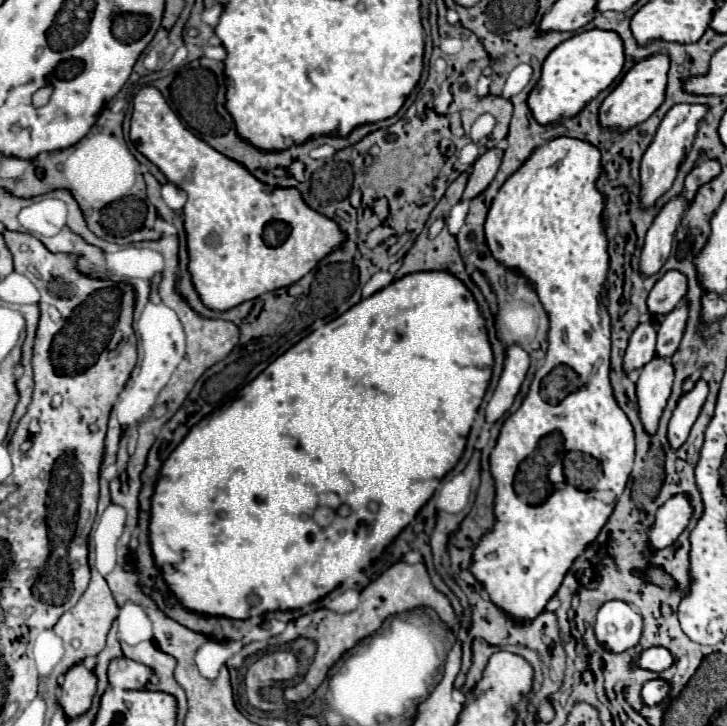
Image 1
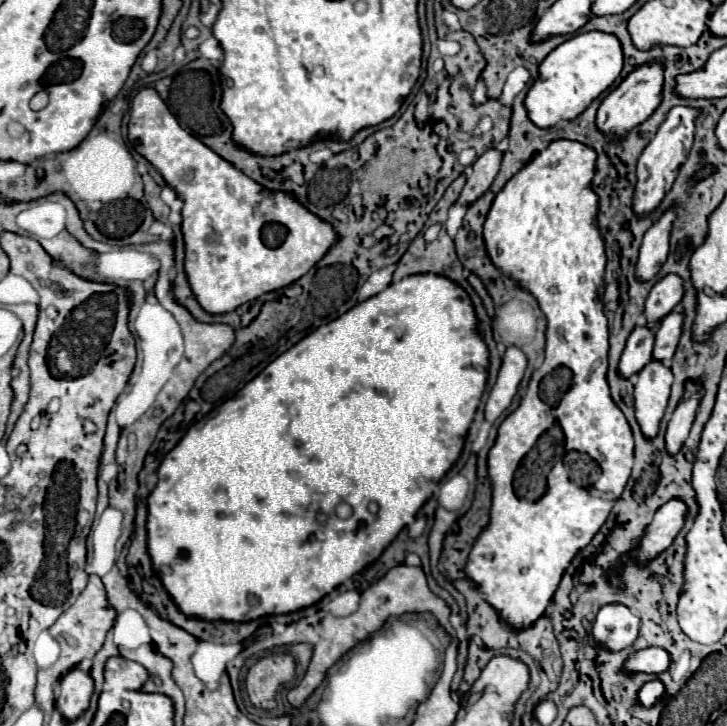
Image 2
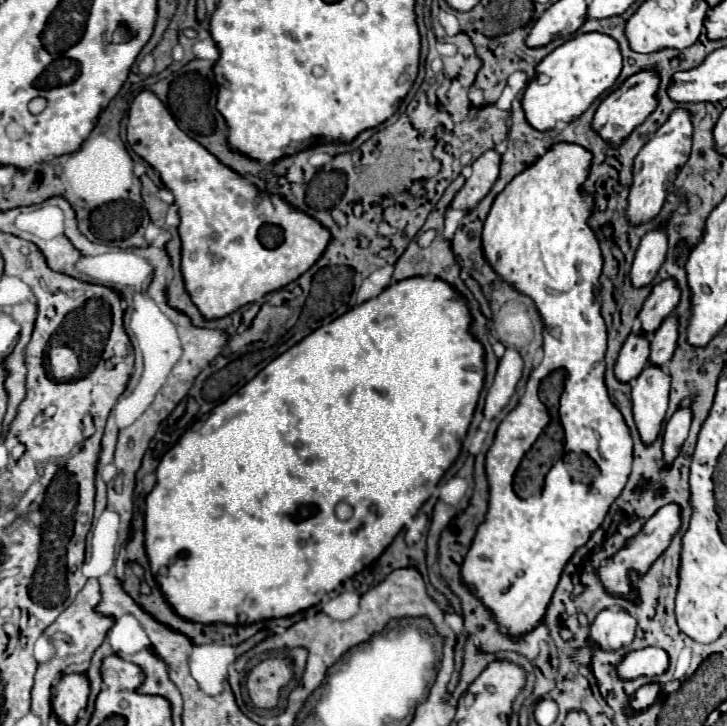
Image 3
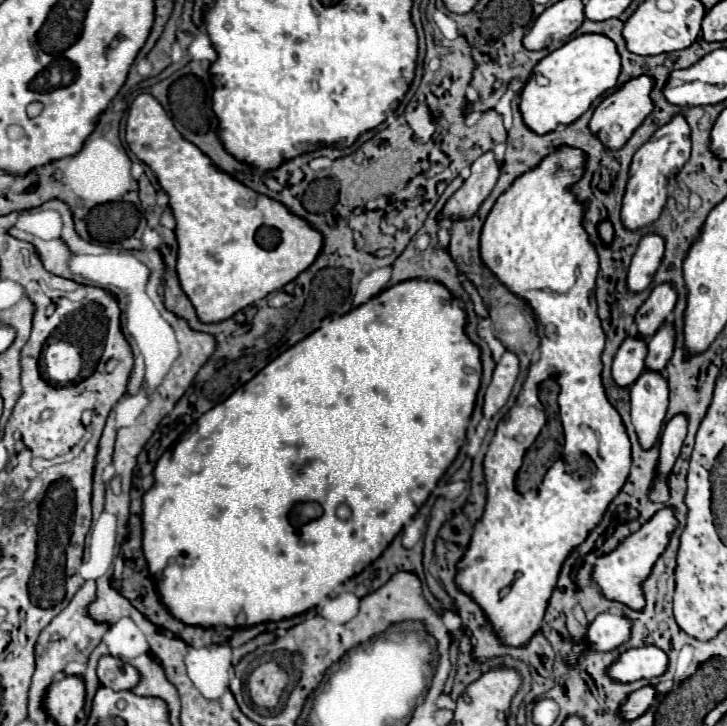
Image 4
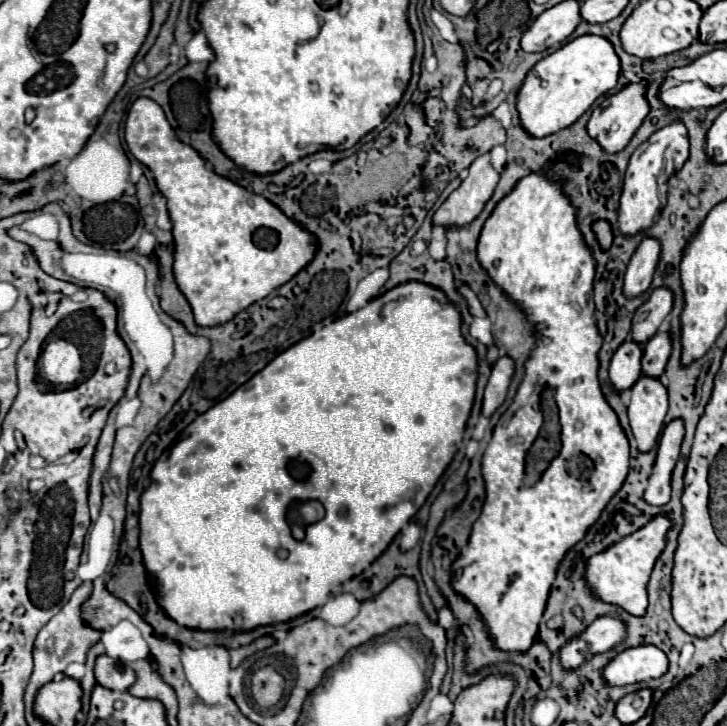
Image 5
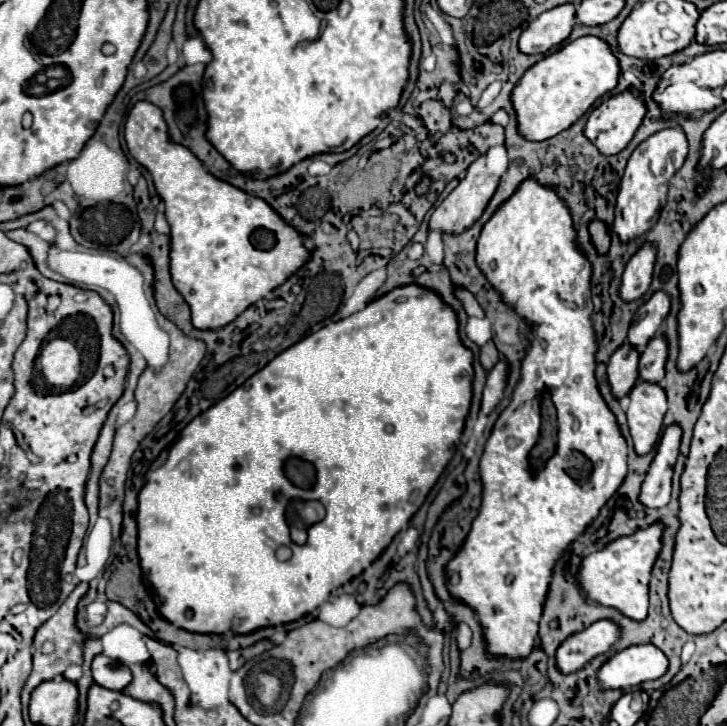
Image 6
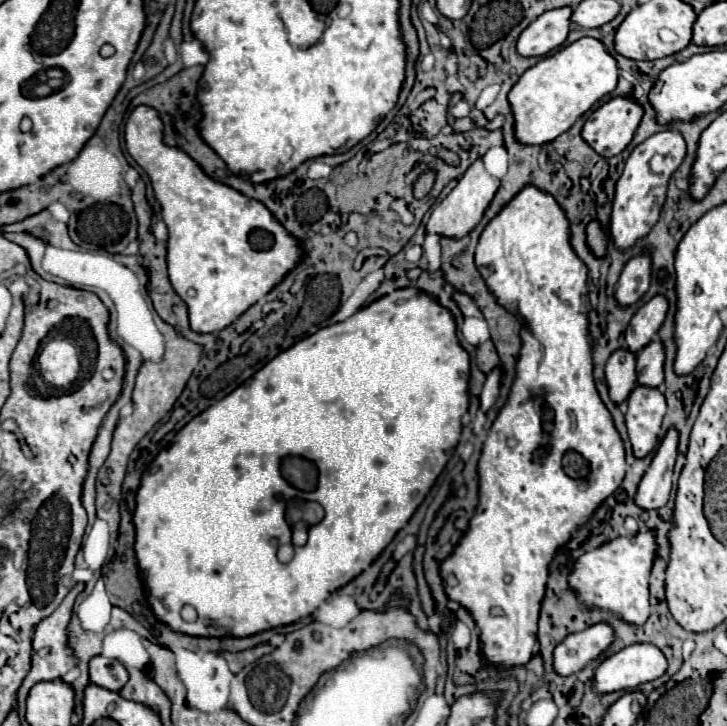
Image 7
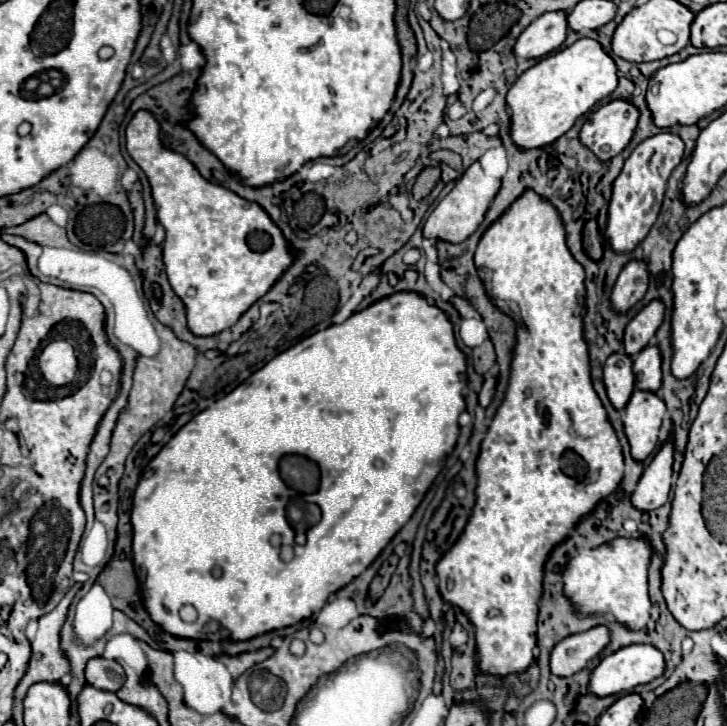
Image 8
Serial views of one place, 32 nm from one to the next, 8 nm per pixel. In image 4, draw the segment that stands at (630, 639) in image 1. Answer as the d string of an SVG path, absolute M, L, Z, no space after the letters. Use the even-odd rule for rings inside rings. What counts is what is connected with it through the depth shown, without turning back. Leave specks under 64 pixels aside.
M602 612L600 616L596 616L592 626L588 628L586 642L592 650L608 652L608 650L616 650L618 646L626 644L630 640L630 634L632 634L630 618L626 618L624 614Z

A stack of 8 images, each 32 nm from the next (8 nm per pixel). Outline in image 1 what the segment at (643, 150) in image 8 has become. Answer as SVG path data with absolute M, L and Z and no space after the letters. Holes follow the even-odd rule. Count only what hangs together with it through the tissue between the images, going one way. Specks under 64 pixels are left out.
M676 104L672 106L662 124L658 126L658 132L652 140L652 144L648 146L642 164L640 164L640 178L642 178L642 206L652 206L674 182L676 174L678 174L678 166L682 164L682 160L686 158L692 140L696 138L696 128L698 124L704 120L708 112L708 104Z

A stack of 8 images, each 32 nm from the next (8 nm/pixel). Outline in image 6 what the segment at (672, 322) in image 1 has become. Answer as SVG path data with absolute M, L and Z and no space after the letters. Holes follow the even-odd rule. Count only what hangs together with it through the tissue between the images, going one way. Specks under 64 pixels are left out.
M658 334L642 348L640 378L648 382L660 382L664 378L666 358L668 358L668 342L664 334Z

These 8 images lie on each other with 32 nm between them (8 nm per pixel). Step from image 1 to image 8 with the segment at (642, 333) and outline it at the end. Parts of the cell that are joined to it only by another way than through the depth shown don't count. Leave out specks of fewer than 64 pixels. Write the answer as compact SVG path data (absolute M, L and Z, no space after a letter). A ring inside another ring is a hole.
M614 352L604 364L604 384L610 402L620 410L634 390L632 358L624 356L624 352Z

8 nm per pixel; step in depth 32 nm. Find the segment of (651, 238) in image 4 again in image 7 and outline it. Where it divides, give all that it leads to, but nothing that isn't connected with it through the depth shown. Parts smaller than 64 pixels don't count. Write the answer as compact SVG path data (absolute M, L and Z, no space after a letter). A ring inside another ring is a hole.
M634 256L622 270L620 284L616 290L616 298L620 304L630 306L638 302L650 286L652 264L648 264L648 256Z

